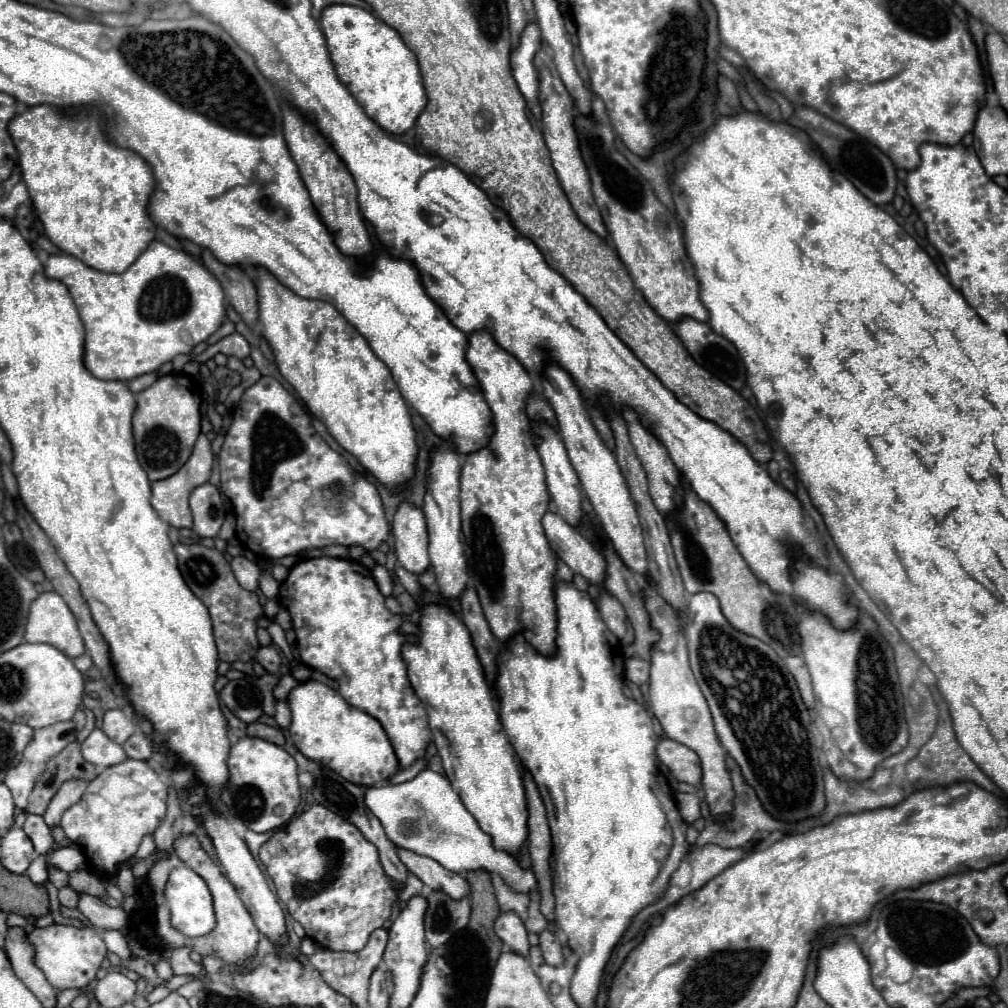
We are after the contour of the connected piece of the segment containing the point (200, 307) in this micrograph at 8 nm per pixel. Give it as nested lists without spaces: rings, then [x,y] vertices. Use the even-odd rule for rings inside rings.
[[[152,241],[148,249],[134,261],[134,265],[120,275],[96,271],[68,253],[50,255],[44,273],[50,279],[62,281],[70,289],[86,329],[84,365],[98,379],[130,381],[134,377],[152,373],[160,365],[172,361],[176,355],[190,355],[194,347],[216,333],[226,319],[224,289],[220,281],[186,251],[168,247],[160,241]]]

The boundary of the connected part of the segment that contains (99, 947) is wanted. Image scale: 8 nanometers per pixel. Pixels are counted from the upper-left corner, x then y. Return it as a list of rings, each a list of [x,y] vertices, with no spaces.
[[[50,925],[46,929],[36,927],[28,935],[28,939],[36,947],[36,965],[44,971],[50,985],[60,991],[68,987],[80,989],[88,985],[96,977],[96,971],[100,969],[106,957],[106,945],[100,933],[92,927],[84,927],[84,929],[76,929],[70,925]]]

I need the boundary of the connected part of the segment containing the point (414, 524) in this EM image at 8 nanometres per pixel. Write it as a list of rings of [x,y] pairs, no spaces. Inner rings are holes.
[[[402,501],[392,521],[396,557],[410,573],[422,573],[430,565],[426,519],[420,507]]]

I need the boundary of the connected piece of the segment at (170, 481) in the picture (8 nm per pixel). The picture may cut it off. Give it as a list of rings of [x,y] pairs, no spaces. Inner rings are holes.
[[[200,435],[198,445],[194,447],[194,453],[192,453],[190,461],[178,473],[174,473],[174,477],[168,477],[166,481],[152,483],[152,507],[156,509],[156,513],[166,523],[170,523],[176,529],[182,529],[182,527],[192,529],[194,521],[192,521],[192,513],[190,513],[190,507],[188,507],[188,497],[198,485],[202,485],[210,479],[212,465],[214,465],[214,455],[212,455],[212,449],[210,449],[210,441],[208,441],[206,435]]]

